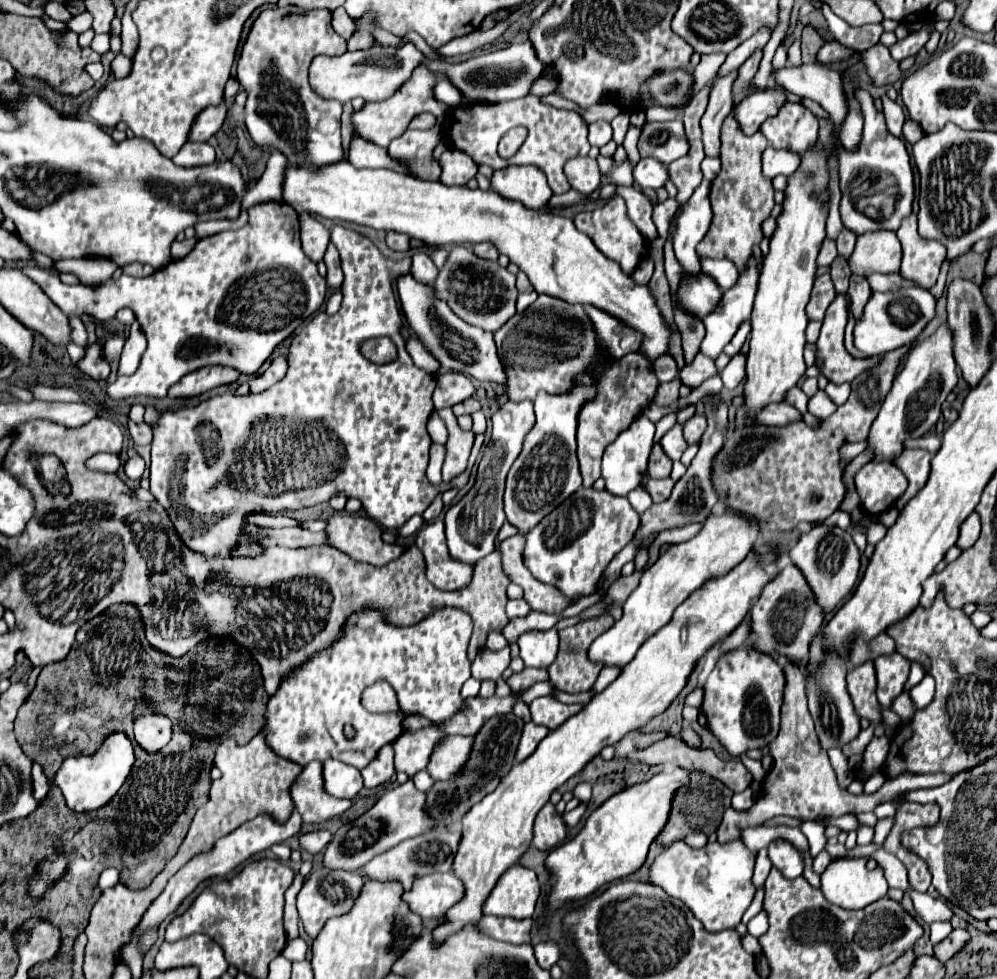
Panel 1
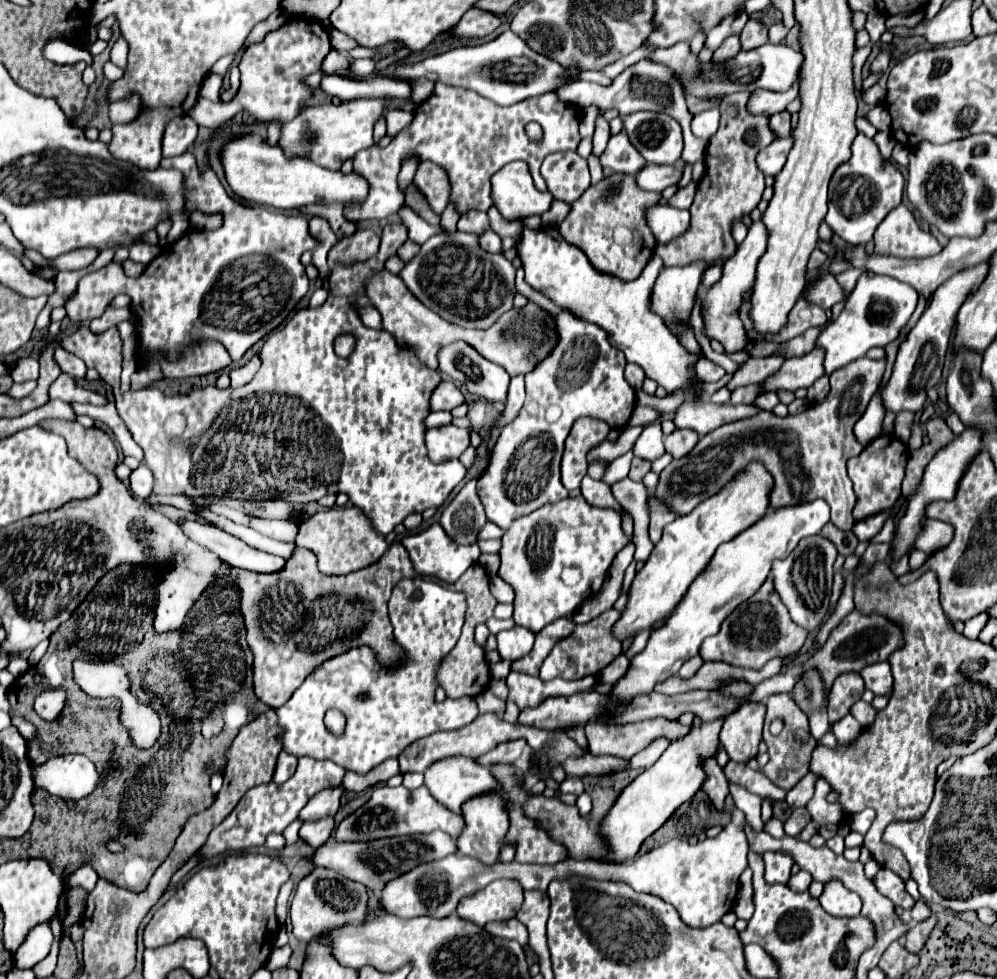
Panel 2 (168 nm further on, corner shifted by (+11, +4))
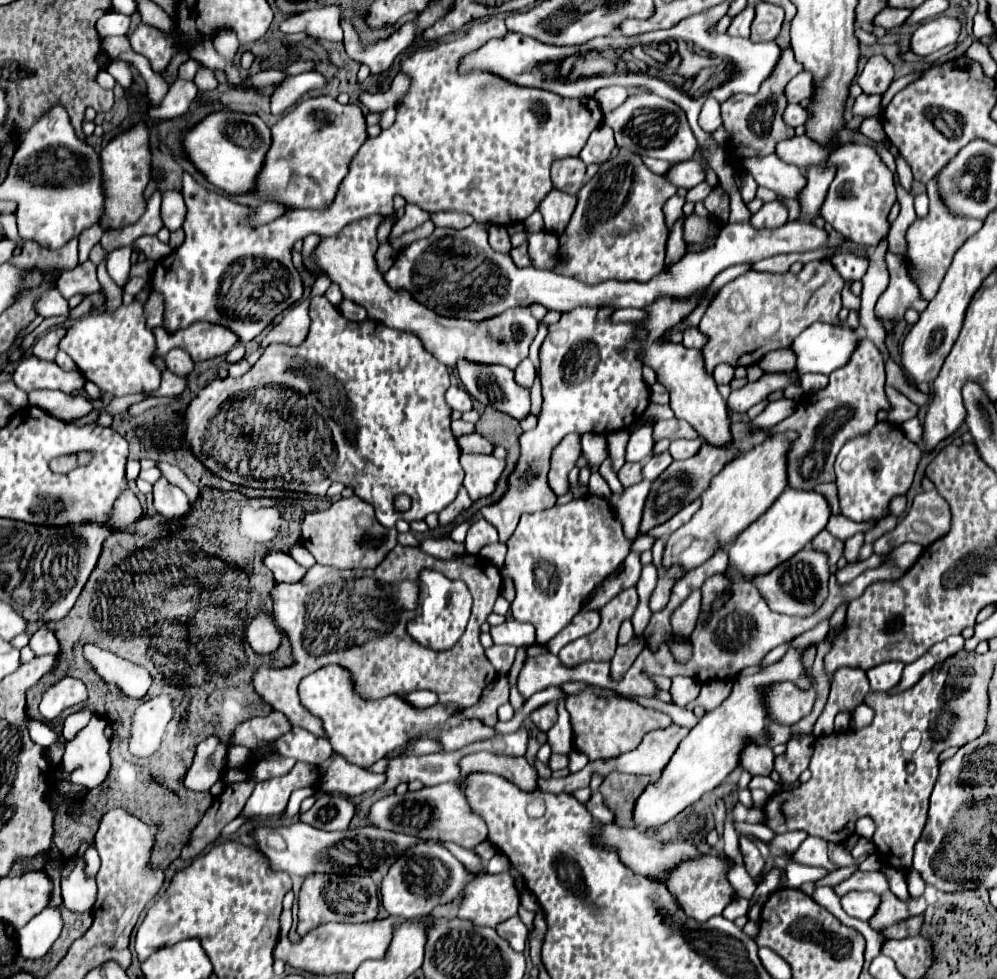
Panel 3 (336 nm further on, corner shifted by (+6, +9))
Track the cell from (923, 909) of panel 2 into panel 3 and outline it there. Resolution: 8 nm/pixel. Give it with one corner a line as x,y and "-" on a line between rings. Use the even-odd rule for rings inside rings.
909,869
909,871
907,871
905,881
907,881
907,889
909,889
909,895
911,895
911,897
923,895
923,891
925,891
925,881
921,879
921,875
919,875
915,869

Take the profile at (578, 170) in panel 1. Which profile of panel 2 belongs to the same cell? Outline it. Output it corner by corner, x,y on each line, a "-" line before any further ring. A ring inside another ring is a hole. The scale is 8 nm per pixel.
554,152
542,164
542,176
554,198
574,202
590,186
590,172
576,152

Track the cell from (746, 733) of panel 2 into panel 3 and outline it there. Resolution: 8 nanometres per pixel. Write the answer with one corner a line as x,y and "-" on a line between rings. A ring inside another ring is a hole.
749,745
743,753
741,753
741,767
745,767
751,775
771,775
773,771
773,751
767,745
755,747

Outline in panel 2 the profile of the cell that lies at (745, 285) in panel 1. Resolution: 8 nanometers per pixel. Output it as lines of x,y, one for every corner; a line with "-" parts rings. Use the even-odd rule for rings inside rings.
762,220
754,222
752,228
748,230
746,240
738,246
736,254
724,262
724,272
722,278
708,290
706,298
704,298
704,312
702,312
702,320
704,320
704,334
706,338
716,338
718,342
722,342
722,346
726,348
726,352
736,352
740,348
744,348
748,344
748,334
744,330
744,322
740,322
740,302
744,298
744,294
752,288
754,284
754,270
756,270
756,262
758,258
764,254
766,250
766,238
768,232
762,224

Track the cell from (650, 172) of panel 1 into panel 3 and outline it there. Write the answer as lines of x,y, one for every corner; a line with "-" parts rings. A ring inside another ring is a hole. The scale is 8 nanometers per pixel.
695,159
693,161
683,161
683,163
677,163
669,169
667,179
677,187
691,189
691,187
705,181
705,171
703,171
701,163
697,163

